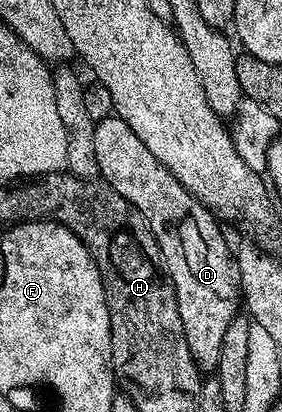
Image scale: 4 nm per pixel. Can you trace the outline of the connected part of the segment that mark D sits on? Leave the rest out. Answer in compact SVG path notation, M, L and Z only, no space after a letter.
M111 114L95 123L94 141L98 176L110 184L116 194L128 198L128 202L132 202L132 206L140 210L140 214L149 224L150 233L158 244L164 271L176 290L176 302L180 310L180 322L184 322L184 338L188 338L188 350L192 350L192 358L199 370L206 374L213 373L220 362L220 346L224 343L228 322L239 315L242 300L238 261L218 229L219 221L209 208L204 207L191 192L184 190L180 182L176 182L174 175L161 162L152 158L148 146L144 146L144 142L140 142L140 138L132 134L132 126L124 123L118 115Z

